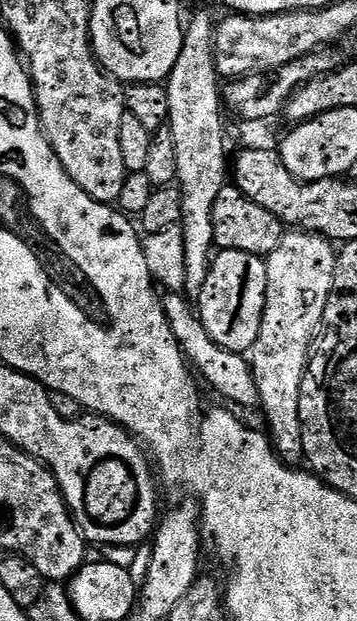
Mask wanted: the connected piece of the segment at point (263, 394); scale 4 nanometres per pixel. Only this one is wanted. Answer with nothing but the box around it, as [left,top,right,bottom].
[247,230,337,467]

